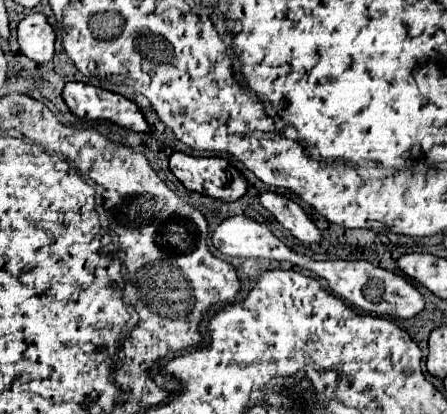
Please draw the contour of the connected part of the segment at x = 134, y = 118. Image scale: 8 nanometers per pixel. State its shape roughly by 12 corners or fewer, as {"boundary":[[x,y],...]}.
{"boundary":[[67,82],[63,100],[79,118],[149,130],[139,106],[121,94]]}

